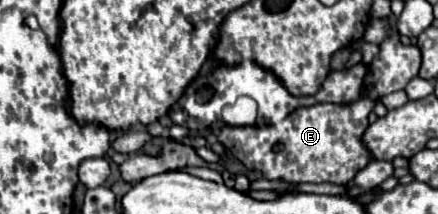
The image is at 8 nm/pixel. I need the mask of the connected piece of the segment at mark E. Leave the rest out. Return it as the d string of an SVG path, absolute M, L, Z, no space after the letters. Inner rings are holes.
M363 97L351 105L319 103L289 113L279 125L267 127L229 127L219 133L219 143L237 157L247 169L257 169L265 179L283 179L289 183L335 183L347 185L373 161L363 135L369 127L369 113L375 101Z

